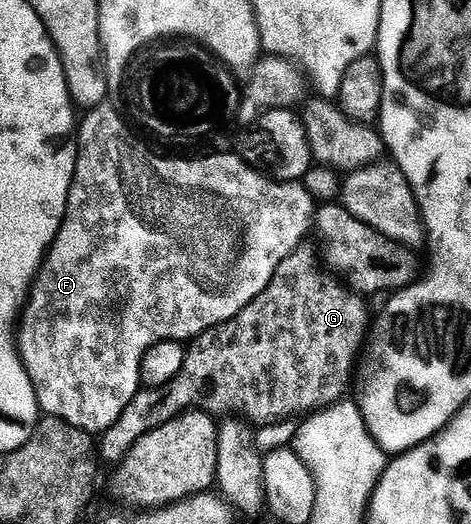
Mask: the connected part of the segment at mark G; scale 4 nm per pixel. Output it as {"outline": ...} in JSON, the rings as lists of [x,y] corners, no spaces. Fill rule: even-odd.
{"outline":[[[304,242],[284,262],[280,262],[280,266],[276,270],[272,282],[268,282],[265,290],[244,310],[240,310],[238,316],[234,316],[228,322],[208,329],[207,332],[200,333],[193,340],[189,341],[182,369],[176,374],[176,378],[172,378],[172,382],[168,382],[159,388],[146,388],[135,394],[132,402],[128,402],[128,406],[124,406],[124,414],[120,414],[120,418],[107,432],[101,433],[100,456],[103,461],[121,461],[125,457],[126,452],[134,446],[135,442],[142,435],[146,435],[150,431],[164,426],[170,420],[175,420],[183,412],[193,412],[195,410],[209,412],[215,418],[241,418],[250,426],[263,426],[281,424],[283,421],[293,421],[295,418],[305,417],[307,414],[313,414],[321,409],[329,408],[331,404],[337,404],[339,400],[347,395],[346,387],[349,384],[351,387],[352,384],[352,369],[355,367],[356,359],[359,357],[369,333],[370,313],[368,314],[368,310],[364,304],[366,303],[365,299],[359,293],[352,291],[343,281],[331,275],[323,266],[319,253],[317,256],[315,250],[309,244],[308,242]]]}

